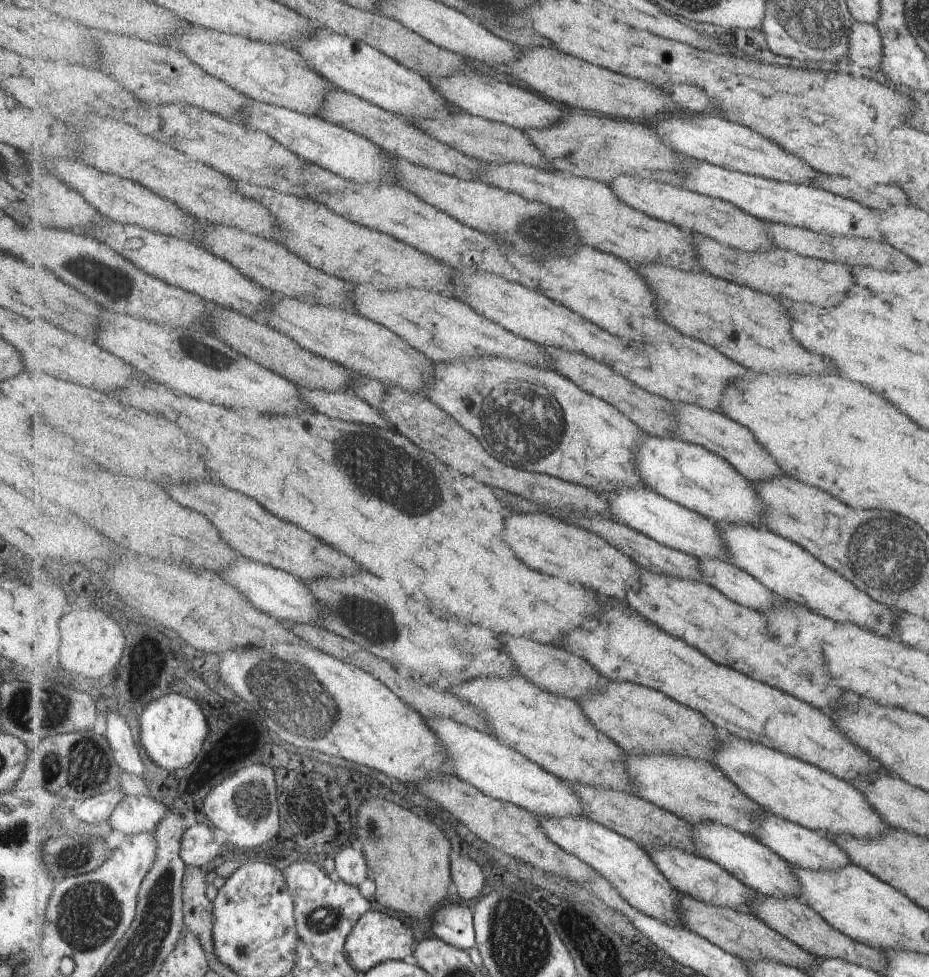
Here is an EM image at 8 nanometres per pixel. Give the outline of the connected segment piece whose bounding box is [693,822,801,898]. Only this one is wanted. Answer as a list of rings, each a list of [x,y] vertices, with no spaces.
[[[719,822],[693,825],[693,836],[695,836],[695,846],[700,857],[719,864],[721,868],[738,877],[743,884],[750,886],[759,894],[763,893],[775,898],[801,897],[801,882],[793,870],[794,866],[757,838],[754,839]]]

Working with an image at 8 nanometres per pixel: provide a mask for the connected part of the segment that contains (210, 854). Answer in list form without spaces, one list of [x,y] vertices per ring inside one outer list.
[[[191,822],[182,836],[182,852],[180,856],[189,868],[199,868],[211,862],[217,855],[226,856],[229,846],[218,830],[207,824]]]

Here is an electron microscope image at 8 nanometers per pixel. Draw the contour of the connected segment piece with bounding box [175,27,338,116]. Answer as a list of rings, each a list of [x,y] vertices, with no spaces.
[[[202,27],[191,28],[181,38],[175,38],[175,46],[191,54],[191,60],[197,60],[197,64],[213,77],[223,80],[253,101],[285,107],[306,115],[321,116],[328,97],[338,91],[335,84],[331,84],[309,66],[299,51],[281,44],[267,44]]]

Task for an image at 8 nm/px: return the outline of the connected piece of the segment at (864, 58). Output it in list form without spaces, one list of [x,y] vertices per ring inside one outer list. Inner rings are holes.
[[[857,21],[852,23],[848,56],[861,67],[878,69],[882,60],[882,37],[875,25]]]

